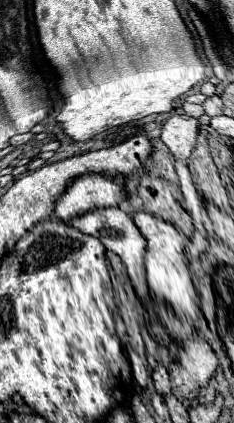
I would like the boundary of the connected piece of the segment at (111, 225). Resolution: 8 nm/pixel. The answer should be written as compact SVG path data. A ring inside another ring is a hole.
M96 208L96 210L90 210L82 216L74 216L68 220L70 226L78 228L82 234L88 234L88 236L96 236L106 250L112 250L114 254L118 254L124 262L124 266L128 268L128 276L130 276L130 282L136 290L136 294L140 296L140 300L144 304L148 304L148 288L146 288L146 280L144 280L144 250L146 250L146 240L142 238L142 234L138 234L138 228L134 226L130 214L126 214L124 210L120 208Z

